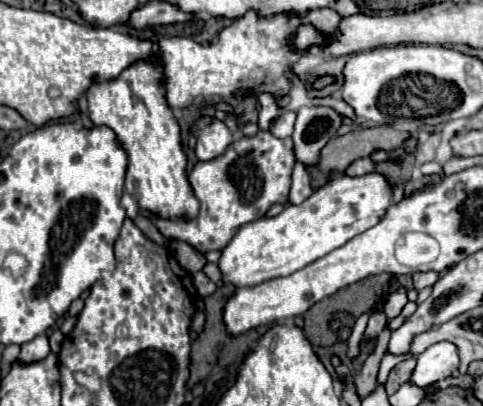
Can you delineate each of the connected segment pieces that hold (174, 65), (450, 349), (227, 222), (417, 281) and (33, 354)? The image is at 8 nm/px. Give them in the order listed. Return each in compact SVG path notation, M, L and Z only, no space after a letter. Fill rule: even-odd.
M316 8L304 18L294 14L260 16L256 10L250 10L244 16L236 18L228 28L224 28L216 43L198 43L193 38L162 38L158 46L164 62L168 106L184 108L190 106L196 96L212 94L218 94L226 102L234 104L234 94L244 94L246 90L266 90L272 92L276 98L284 96L290 84L290 76L286 76L284 70L288 70L290 62L302 56L288 48L288 38L302 22L314 24L322 34L332 36L336 32L338 20L340 16L332 8Z
M450 342L432 344L426 352L418 356L410 384L418 388L426 388L432 382L450 378L458 370L458 364L460 358L458 358L458 348L454 344Z
M260 130L254 136L244 136L232 142L224 154L206 162L198 160L194 164L188 174L188 182L200 202L200 220L198 216L180 216L170 220L146 210L140 210L140 214L150 218L160 234L164 234L168 240L186 242L202 254L208 250L222 250L242 224L264 218L272 204L284 204L288 200L294 164L296 160L292 138L280 140L268 130Z
M414 272L414 288L422 290L426 286L432 286L438 280L438 272Z
M42 334L42 336L36 336L34 340L22 344L22 352L18 356L20 362L36 362L36 360L42 360L50 354L50 344L48 344L48 336Z

